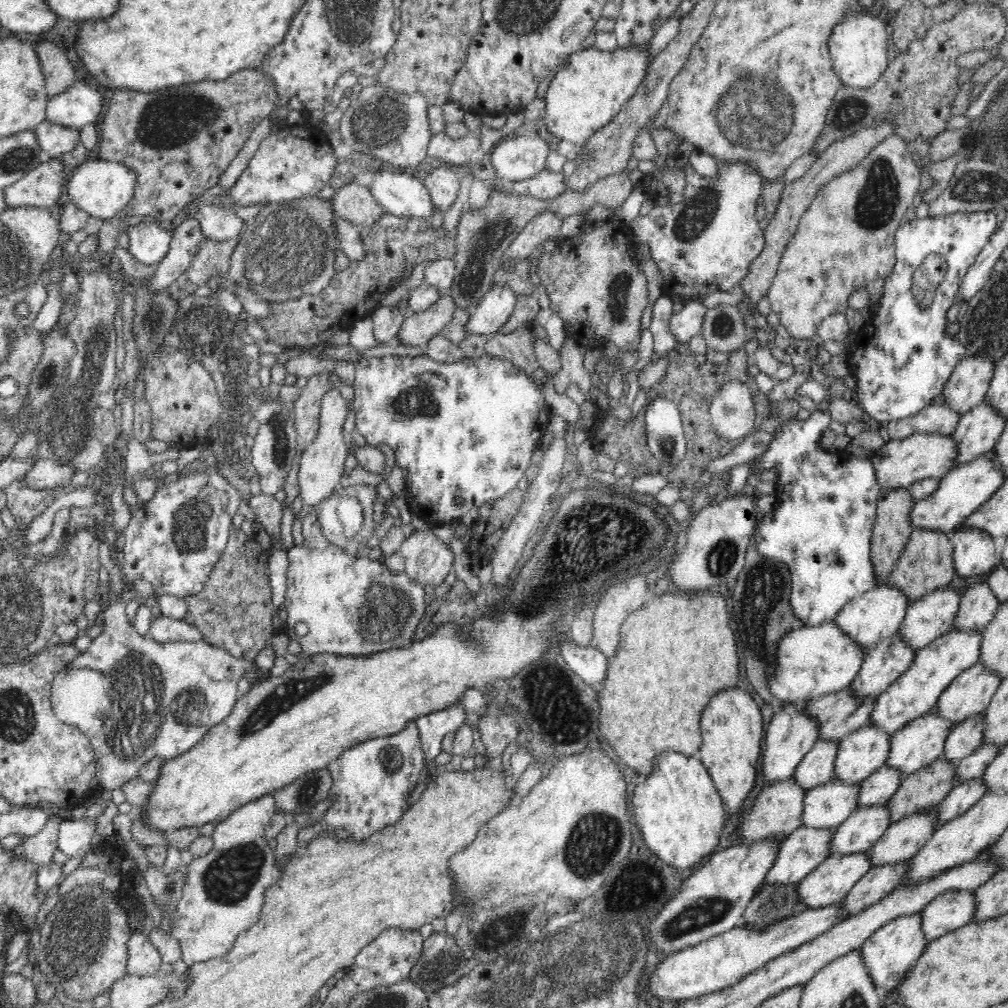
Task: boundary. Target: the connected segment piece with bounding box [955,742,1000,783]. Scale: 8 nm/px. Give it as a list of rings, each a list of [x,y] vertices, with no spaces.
[[[983,742],[970,756],[956,762],[956,783],[983,778],[983,772],[999,750],[1000,746]]]

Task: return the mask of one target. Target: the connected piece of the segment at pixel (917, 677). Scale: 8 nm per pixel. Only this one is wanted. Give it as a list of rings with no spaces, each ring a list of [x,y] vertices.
[[[951,629],[930,642],[928,646],[918,649],[911,665],[875,699],[869,718],[870,724],[881,732],[893,735],[902,730],[908,722],[933,711],[938,697],[950,686],[954,678],[979,662],[981,634],[980,630]]]

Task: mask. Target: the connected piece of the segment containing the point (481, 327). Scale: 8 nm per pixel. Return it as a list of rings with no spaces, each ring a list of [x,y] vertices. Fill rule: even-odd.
[[[494,284],[489,293],[483,295],[481,301],[470,311],[469,320],[465,325],[467,334],[492,336],[514,310],[517,295],[507,285]]]

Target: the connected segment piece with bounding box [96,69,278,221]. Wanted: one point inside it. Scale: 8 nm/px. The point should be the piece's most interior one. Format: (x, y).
(178, 141)

